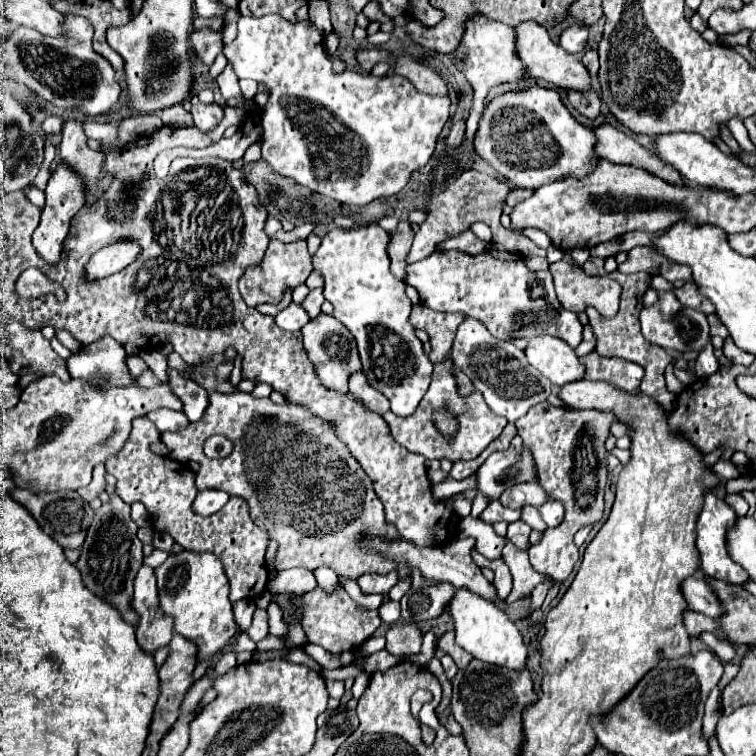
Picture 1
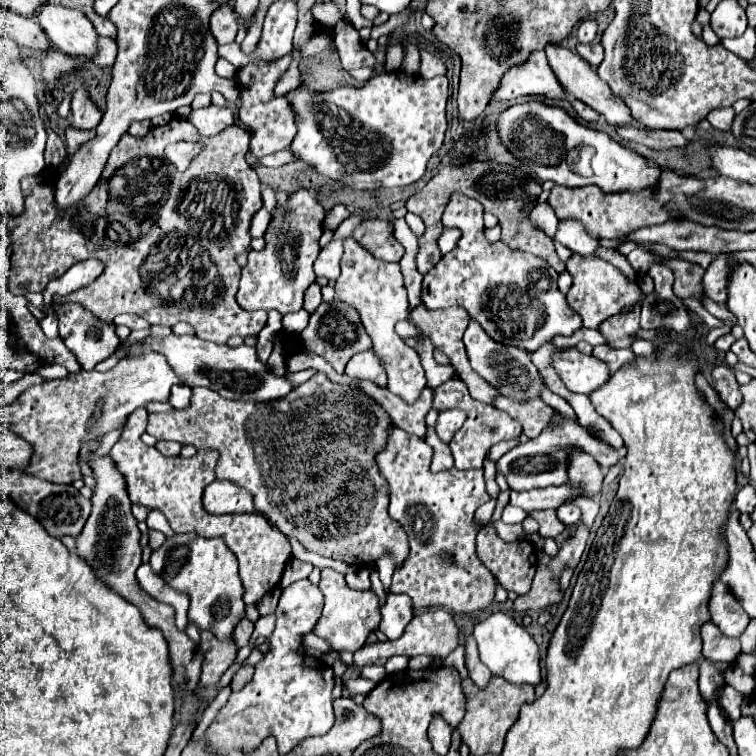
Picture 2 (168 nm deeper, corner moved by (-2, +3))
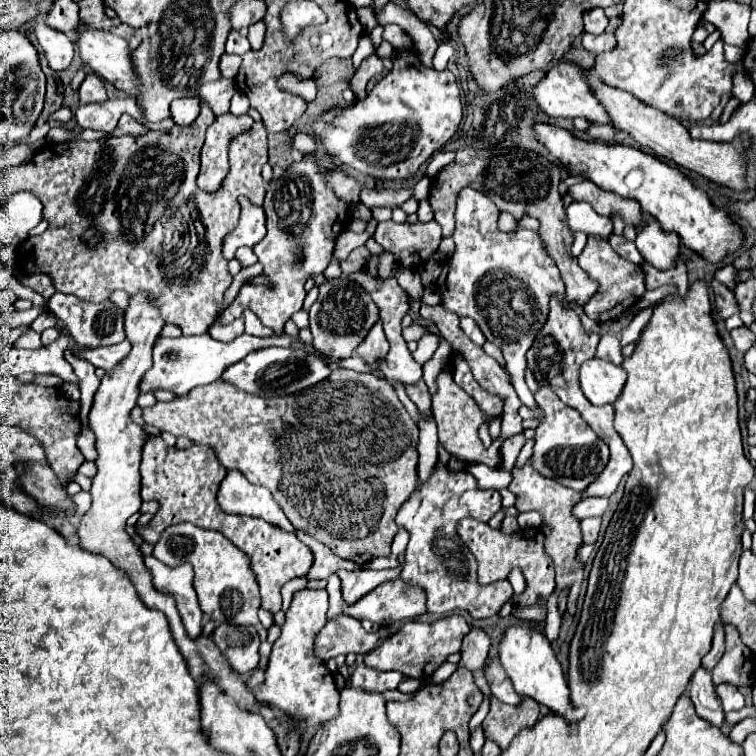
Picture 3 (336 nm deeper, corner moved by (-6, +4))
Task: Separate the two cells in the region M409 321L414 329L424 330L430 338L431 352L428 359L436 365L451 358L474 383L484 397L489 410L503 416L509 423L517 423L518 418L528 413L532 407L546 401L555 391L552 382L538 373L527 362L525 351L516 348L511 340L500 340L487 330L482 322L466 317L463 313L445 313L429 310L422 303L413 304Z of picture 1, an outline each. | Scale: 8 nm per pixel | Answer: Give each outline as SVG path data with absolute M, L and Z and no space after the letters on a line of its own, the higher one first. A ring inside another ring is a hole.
M422 303L412 305L409 321L414 329L424 330L429 336L432 349L427 355L432 365L442 363L451 357L458 327L466 318L463 313L429 310Z
M467 317L458 327L450 358L453 366L462 370L474 383L475 390L482 393L489 410L497 416L503 416L509 423L516 424L518 418L546 401L555 391L552 382L527 362L525 351L516 348L511 340L496 338L482 322L474 318Z

